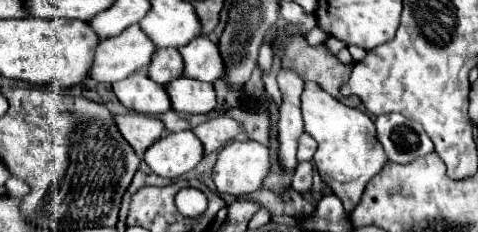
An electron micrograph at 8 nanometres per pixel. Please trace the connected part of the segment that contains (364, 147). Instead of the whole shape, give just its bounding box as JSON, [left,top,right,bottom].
[302,81,388,213]

